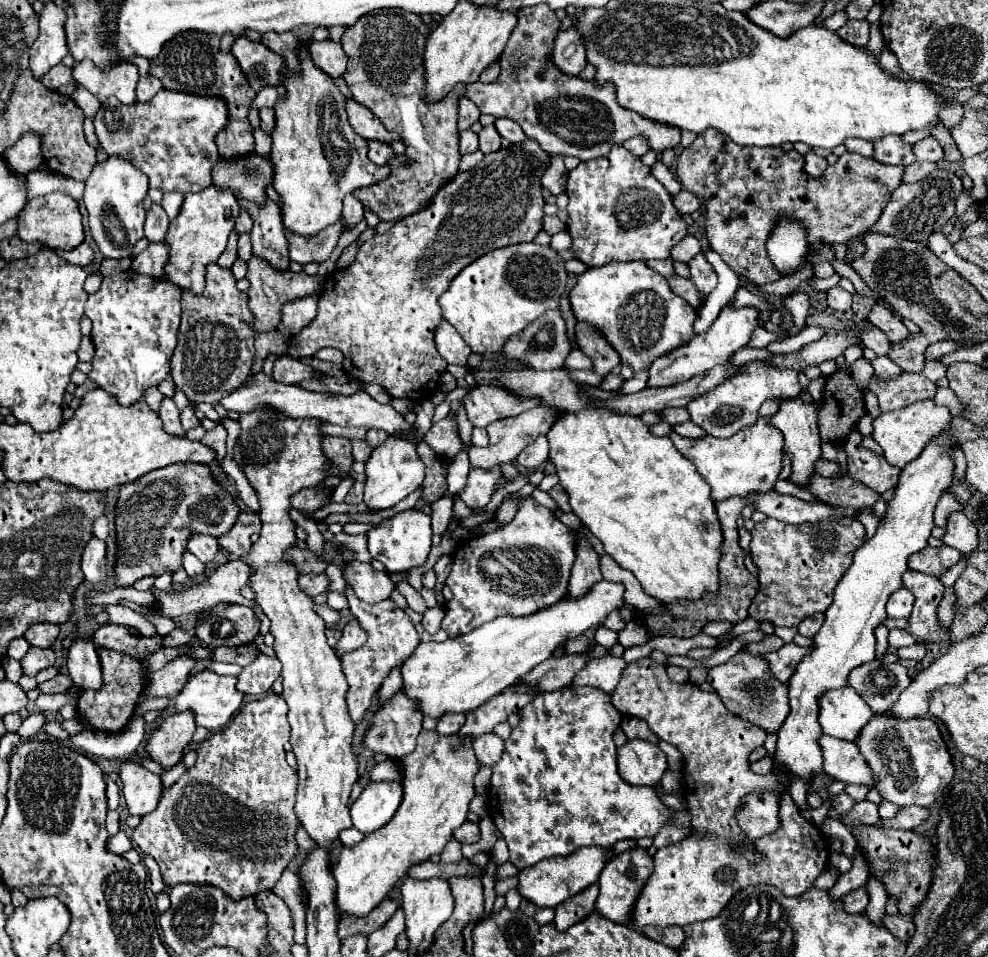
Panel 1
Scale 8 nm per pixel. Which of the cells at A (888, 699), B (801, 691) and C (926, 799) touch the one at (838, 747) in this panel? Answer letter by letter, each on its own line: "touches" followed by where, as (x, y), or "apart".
A: apart
B: touches (821, 753)
C: touches (867, 763)

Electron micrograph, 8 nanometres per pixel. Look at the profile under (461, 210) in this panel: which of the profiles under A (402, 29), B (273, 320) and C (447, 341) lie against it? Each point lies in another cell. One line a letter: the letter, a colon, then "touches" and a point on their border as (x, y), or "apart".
A: touches (426, 204)
B: touches (321, 286)
C: touches (433, 340)

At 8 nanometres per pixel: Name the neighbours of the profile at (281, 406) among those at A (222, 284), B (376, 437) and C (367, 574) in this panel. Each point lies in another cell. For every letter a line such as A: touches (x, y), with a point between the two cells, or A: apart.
A: touches (236, 388)
B: touches (380, 428)
C: apart

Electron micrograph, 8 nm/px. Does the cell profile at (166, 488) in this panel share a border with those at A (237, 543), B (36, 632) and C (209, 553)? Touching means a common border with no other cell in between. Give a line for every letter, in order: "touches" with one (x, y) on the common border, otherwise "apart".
A: touches (229, 529)
B: apart
C: touches (200, 533)

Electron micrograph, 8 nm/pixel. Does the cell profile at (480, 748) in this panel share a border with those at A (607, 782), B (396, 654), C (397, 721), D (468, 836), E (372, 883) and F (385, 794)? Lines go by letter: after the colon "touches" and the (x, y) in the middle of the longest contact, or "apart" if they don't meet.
A: touches (501, 755)
B: apart
C: apart
D: apart
E: touches (474, 754)
F: apart

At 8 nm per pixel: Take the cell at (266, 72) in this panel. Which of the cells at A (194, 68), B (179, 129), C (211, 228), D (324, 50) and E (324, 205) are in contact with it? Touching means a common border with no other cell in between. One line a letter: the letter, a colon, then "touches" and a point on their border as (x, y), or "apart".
A: touches (240, 67)
B: apart
C: apart
D: apart
E: touches (281, 75)

